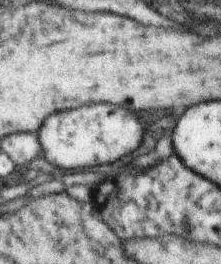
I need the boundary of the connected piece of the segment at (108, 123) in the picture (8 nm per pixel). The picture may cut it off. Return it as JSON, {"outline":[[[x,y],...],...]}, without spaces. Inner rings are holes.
{"outline":[[[91,104],[67,112],[59,112],[43,124],[41,142],[43,142],[43,156],[47,162],[65,168],[91,168],[115,162],[127,154],[131,154],[143,138],[143,128],[133,112],[113,106],[113,104]]]}

